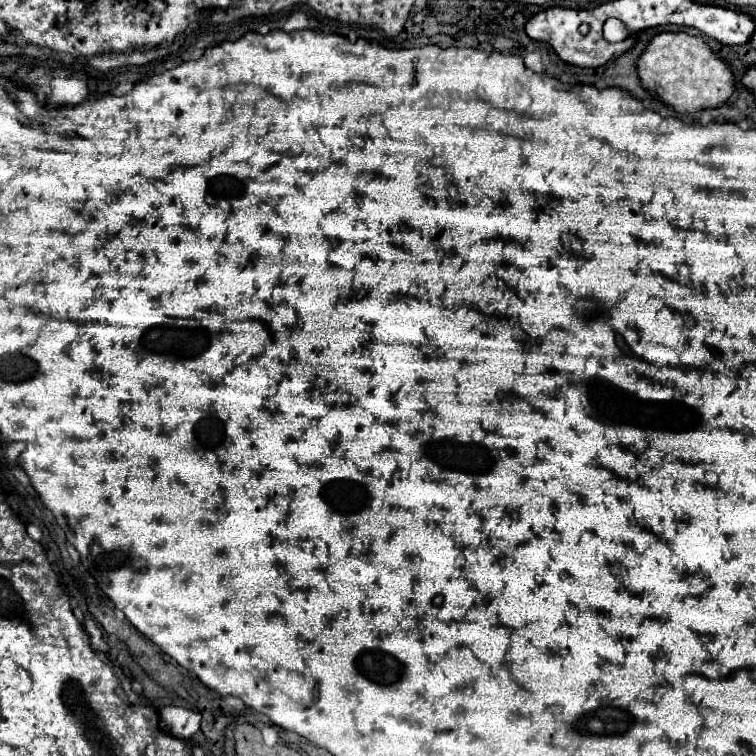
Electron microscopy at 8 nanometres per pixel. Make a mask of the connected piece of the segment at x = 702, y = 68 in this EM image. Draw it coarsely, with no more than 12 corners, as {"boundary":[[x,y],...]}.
{"boundary":[[655,36],[637,62],[643,88],[677,112],[719,108],[731,66],[703,38]]}

